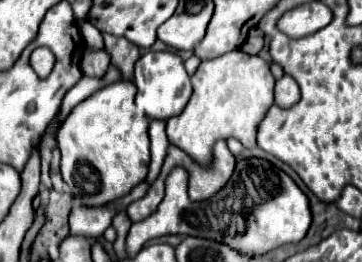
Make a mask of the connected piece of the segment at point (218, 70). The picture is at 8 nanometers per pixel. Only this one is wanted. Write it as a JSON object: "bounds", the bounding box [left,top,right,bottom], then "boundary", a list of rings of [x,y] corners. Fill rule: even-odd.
{"bounds":[166,49,274,165],"boundary":[[[236,49],[222,57],[202,61],[190,81],[194,91],[186,111],[166,121],[170,143],[204,165],[210,163],[212,147],[218,139],[226,141],[234,137],[248,149],[256,147],[258,125],[274,103],[274,77],[270,65],[258,55],[252,57],[242,49]]]}

